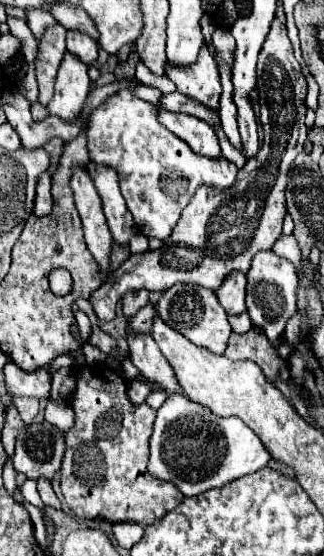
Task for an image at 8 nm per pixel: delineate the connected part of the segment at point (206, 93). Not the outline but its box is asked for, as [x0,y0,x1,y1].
[167,45,221,109]

